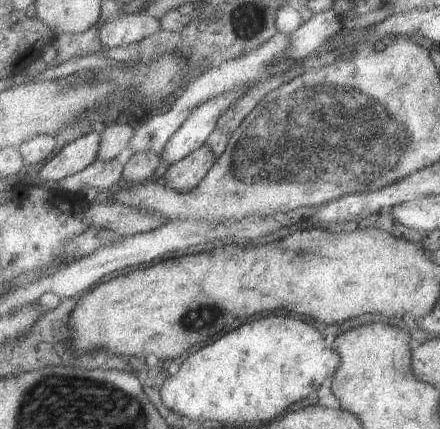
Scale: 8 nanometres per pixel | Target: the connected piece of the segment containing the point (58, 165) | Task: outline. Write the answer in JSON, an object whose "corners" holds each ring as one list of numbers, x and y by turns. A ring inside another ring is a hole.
{"corners":[[99,131,77,138,69,143,38,172,37,178,43,185,55,186,68,176,80,173,99,160,102,136]]}

